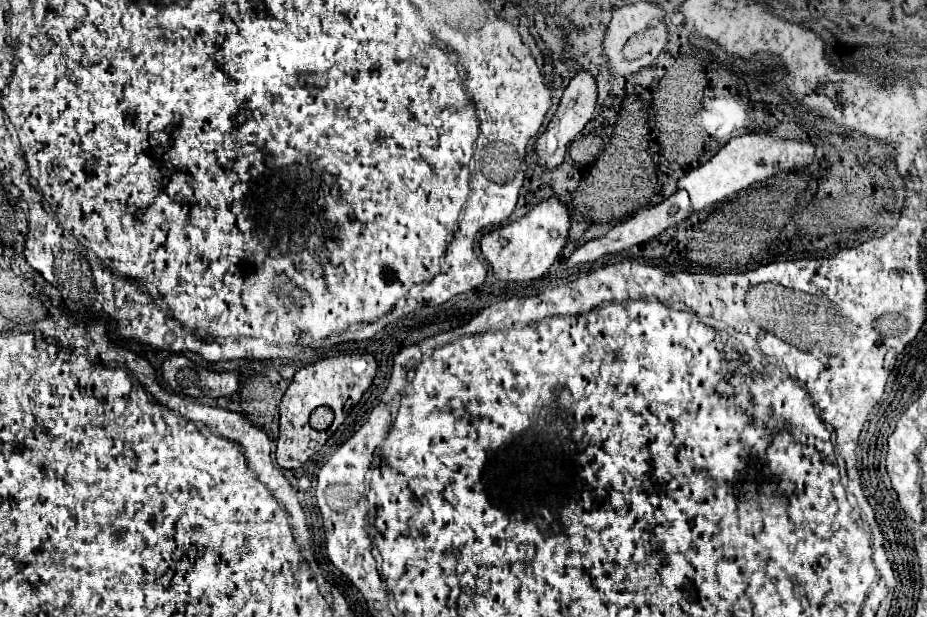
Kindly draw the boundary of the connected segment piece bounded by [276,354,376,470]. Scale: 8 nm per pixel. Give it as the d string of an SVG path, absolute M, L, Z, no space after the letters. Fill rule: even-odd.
M346 354L346 356L318 360L314 364L302 366L294 374L292 384L288 386L288 390L286 390L286 394L284 394L282 402L280 402L280 438L278 438L276 460L278 460L278 464L282 468L288 468L288 470L300 468L314 452L318 452L326 444L326 440L336 432L336 428L344 422L344 418L346 418L346 410L344 410L346 402L348 400L358 402L362 398L362 394L370 388L372 380L374 380L374 374L376 374L374 356L372 354L360 356L366 362L364 372L360 372L360 374L352 372L352 358L358 358L358 354ZM322 404L332 406L336 418L334 418L334 424L328 430L324 430L324 432L314 430L314 436L312 436L312 428L308 424L308 418L310 418L312 410L316 410Z

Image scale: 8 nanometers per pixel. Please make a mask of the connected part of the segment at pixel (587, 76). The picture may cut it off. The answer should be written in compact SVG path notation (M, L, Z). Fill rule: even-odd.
M578 72L570 80L570 84L564 90L564 96L560 100L560 106L558 106L556 114L552 116L546 132L536 140L536 156L538 156L540 164L544 164L548 168L556 168L564 160L568 142L572 142L576 138L576 134L582 132L584 126L592 120L592 114L594 114L594 108L596 108L596 96L598 96L596 78L590 72Z

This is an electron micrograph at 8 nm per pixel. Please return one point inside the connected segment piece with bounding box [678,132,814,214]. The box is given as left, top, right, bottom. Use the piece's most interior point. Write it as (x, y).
(754, 157)

